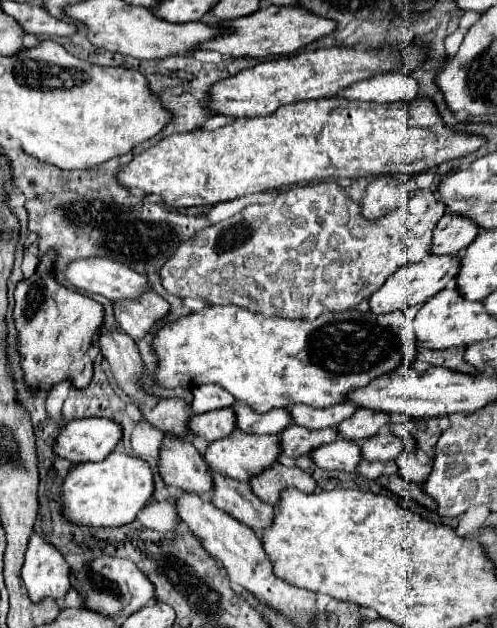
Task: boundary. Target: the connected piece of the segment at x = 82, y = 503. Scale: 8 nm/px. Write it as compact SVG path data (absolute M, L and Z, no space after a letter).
M120 449L112 451L104 461L82 463L74 467L62 485L62 505L68 521L92 527L118 527L132 523L140 509L154 495L154 473L150 465Z

